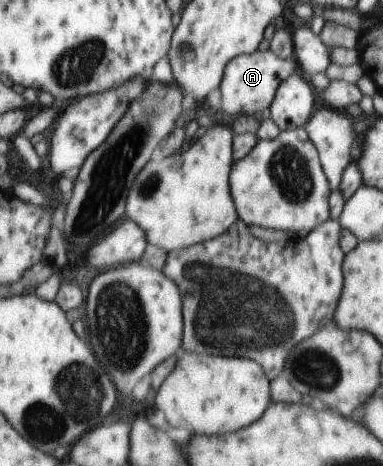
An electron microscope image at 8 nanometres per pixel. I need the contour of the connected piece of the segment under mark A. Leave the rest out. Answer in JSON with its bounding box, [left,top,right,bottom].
[218,49,299,119]

